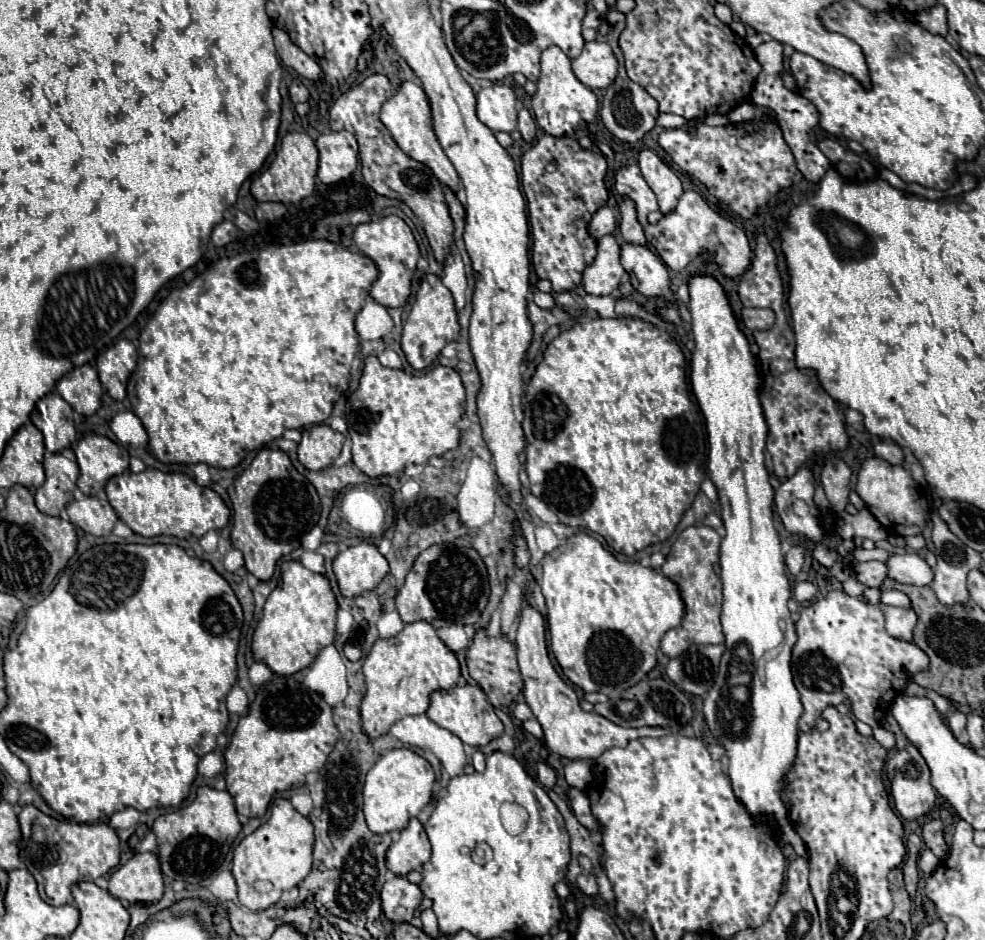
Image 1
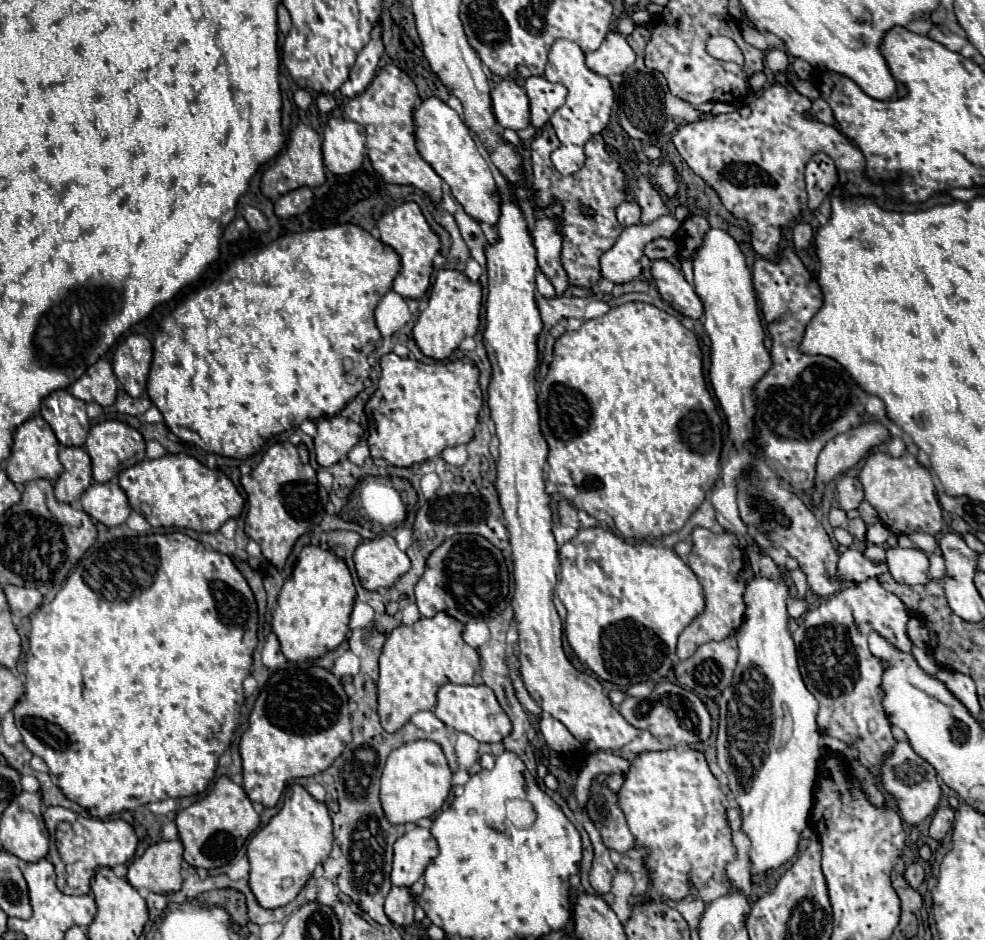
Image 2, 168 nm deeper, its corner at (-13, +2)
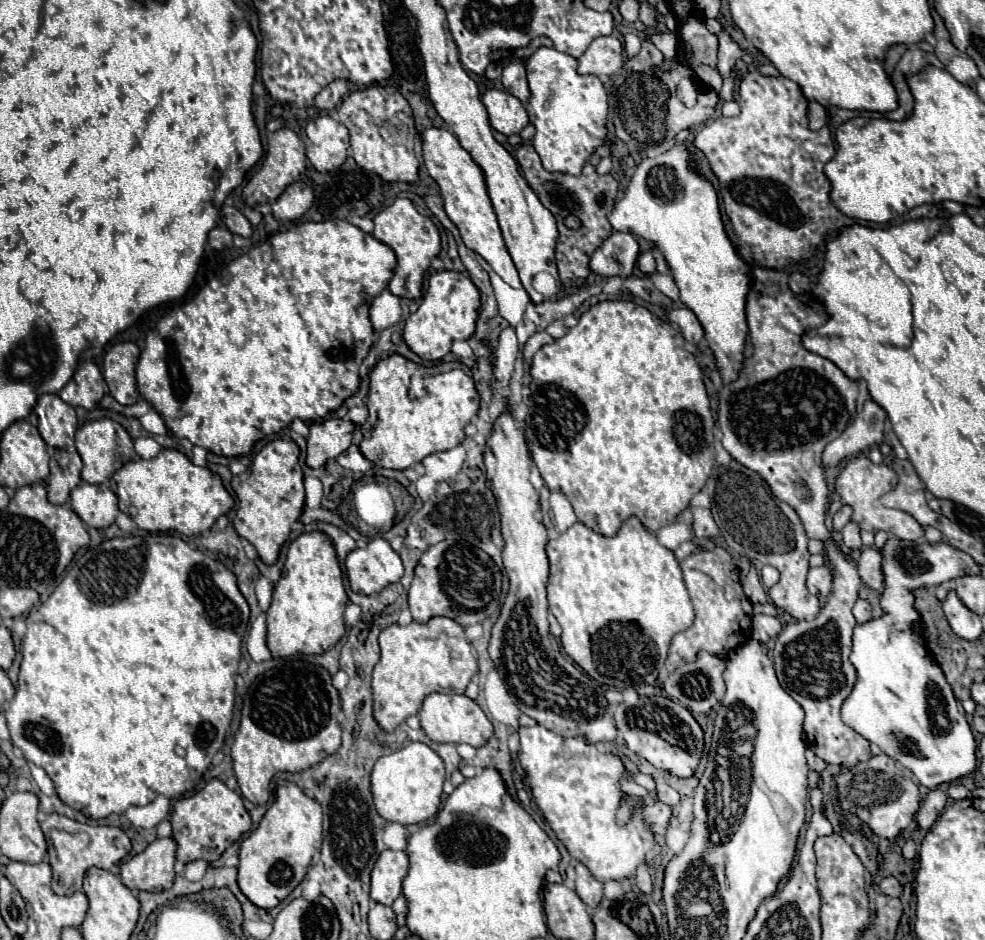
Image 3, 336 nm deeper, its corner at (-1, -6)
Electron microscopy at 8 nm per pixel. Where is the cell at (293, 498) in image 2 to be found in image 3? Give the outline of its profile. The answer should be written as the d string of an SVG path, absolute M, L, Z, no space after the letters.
M273 440L261 448L245 474L233 476L231 486L239 498L239 510L233 526L239 536L247 538L265 564L273 564L281 546L289 538L291 524L299 520L305 506L303 472L299 466L299 446L293 440Z

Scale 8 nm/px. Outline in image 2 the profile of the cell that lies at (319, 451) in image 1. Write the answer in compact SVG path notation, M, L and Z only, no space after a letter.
M341 416L321 418L317 422L317 436L315 436L315 454L317 462L325 468L337 464L349 450L361 440L363 428Z

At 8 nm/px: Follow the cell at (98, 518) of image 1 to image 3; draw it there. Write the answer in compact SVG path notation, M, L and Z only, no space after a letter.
M79 484L71 490L71 506L79 518L93 528L107 528L115 522L119 508L115 492L105 484Z

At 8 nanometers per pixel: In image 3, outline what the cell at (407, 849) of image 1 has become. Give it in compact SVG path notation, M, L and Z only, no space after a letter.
M385 850L371 872L371 900L391 906L401 894L401 882L407 874L409 858L405 852Z

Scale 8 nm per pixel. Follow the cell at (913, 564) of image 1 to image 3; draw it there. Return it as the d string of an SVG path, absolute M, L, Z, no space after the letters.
M863 548L857 558L857 572L863 584L871 590L883 590L883 572L881 572L881 552L875 548Z

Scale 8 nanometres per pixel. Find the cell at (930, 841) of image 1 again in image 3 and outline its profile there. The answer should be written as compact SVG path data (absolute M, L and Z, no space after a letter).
M931 790L923 798L923 802L921 802L919 810L917 810L917 824L921 828L929 830L933 826L933 822L937 820L939 812L945 808L945 804L947 804L947 794L941 792L941 790Z

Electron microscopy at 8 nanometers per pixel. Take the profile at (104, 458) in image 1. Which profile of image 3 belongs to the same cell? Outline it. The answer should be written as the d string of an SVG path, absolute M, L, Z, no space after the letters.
M101 418L101 420L83 424L75 434L75 446L83 460L81 478L89 484L101 484L101 482L109 480L115 470L119 470L123 464L127 464L129 460L135 458L131 436L119 422L113 422L109 418Z

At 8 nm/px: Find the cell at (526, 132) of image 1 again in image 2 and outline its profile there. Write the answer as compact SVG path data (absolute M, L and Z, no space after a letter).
M539 76L527 78L525 90L531 104L531 126L537 130L551 118L551 112L555 112L567 96L567 90L561 84L551 84Z

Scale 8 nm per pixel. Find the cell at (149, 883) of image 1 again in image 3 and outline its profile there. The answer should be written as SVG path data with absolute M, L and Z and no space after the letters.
M157 838L141 854L121 864L121 882L131 890L169 890L175 878L175 850L173 838Z

